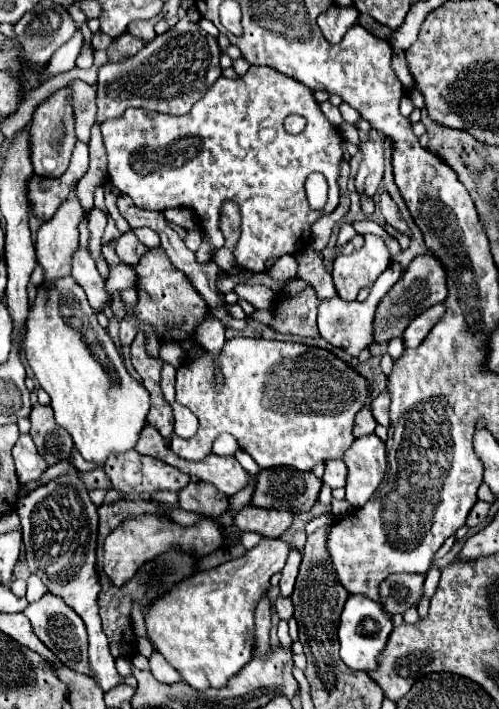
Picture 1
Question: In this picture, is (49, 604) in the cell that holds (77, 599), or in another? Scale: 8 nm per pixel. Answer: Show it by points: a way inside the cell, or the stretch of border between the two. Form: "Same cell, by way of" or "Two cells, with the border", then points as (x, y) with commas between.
Two cells, with the border (47, 592), (62, 599), (86, 624), (89, 639), (88, 653), (91, 676)

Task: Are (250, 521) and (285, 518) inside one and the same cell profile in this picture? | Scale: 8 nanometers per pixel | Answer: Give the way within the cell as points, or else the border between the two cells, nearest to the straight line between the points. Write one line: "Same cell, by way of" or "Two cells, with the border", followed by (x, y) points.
Same cell, by way of (262, 530)

